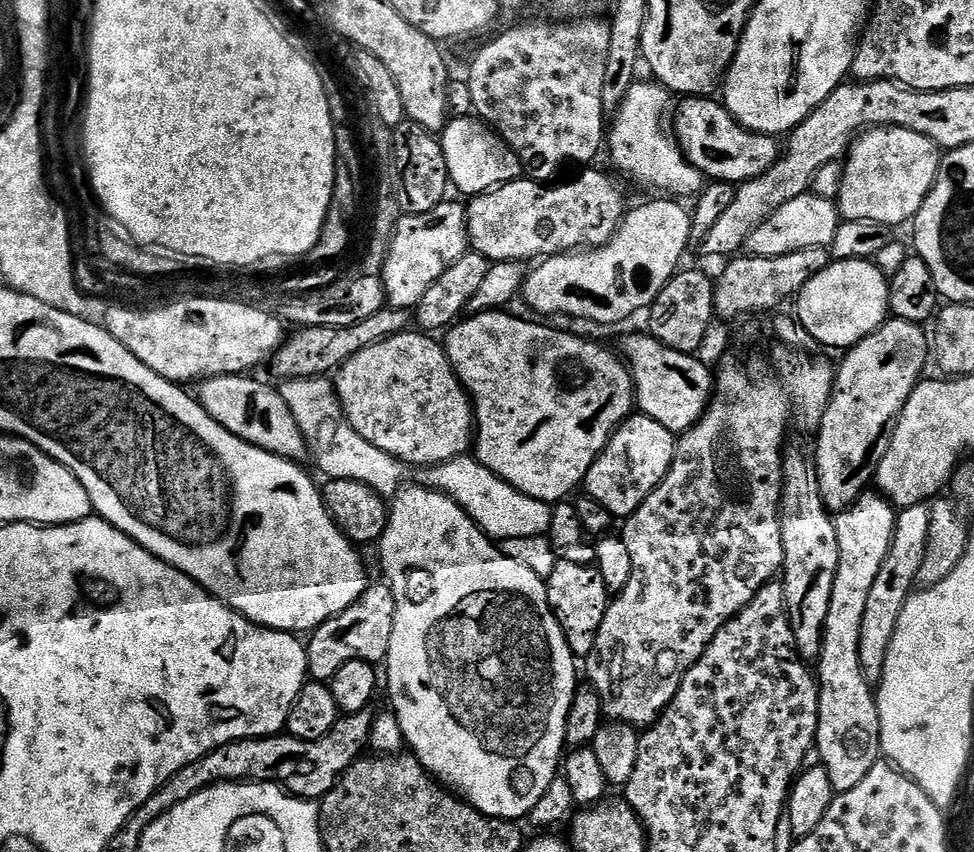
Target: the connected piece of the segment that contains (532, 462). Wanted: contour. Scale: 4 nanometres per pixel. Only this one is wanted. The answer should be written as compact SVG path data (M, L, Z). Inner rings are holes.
M508 310L478 312L461 319L447 329L445 336L448 337L443 337L442 340L444 353L447 354L448 361L452 363L456 376L460 379L460 383L463 384L465 392L468 393L474 405L474 455L476 459L482 462L482 466L486 466L486 470L490 470L498 478L502 478L507 484L514 486L530 498L540 500L543 496L552 496L557 502L564 502L571 497L568 495L575 488L579 489L583 485L590 466L594 466L594 462L608 444L608 439L629 416L633 415L632 373L627 363L615 351L612 353L610 349L603 348L602 345L595 344L592 340L583 340L582 337L575 336L572 332L559 332L558 329L547 328L544 324L531 324L528 320L519 320L510 313L511 311Z

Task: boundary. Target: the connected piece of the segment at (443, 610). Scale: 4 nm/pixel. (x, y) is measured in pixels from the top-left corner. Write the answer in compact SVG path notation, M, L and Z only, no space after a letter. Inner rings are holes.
M419 482L413 484L413 488L405 486L391 497L388 525L384 537L378 542L384 572L388 575L386 583L394 598L394 634L390 634L390 650L386 661L388 696L392 699L390 708L396 713L396 721L411 755L419 760L429 774L438 778L439 783L487 816L520 822L534 810L534 806L538 806L538 798L546 794L550 782L557 779L562 753L566 748L566 718L578 687L578 660L573 656L564 632L558 626L556 615L548 604L548 585L542 577L534 574L534 570L526 570L526 566L514 562L514 558L506 558L506 554L464 513L462 506L458 506L458 502L451 500L445 492L435 492L433 488L425 488Z

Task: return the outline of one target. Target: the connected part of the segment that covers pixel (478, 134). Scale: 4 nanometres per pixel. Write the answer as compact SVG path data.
M466 115L449 119L444 126L442 143L451 187L465 192L465 197L480 196L511 180L521 179L522 169L515 150L479 118Z

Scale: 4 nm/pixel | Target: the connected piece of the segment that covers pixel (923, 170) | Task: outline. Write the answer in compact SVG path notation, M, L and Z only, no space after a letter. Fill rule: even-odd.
M874 128L860 133L846 152L840 173L838 211L844 220L907 225L930 194L942 159L936 143L914 130Z

